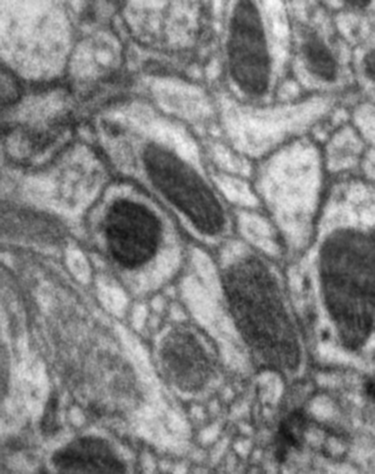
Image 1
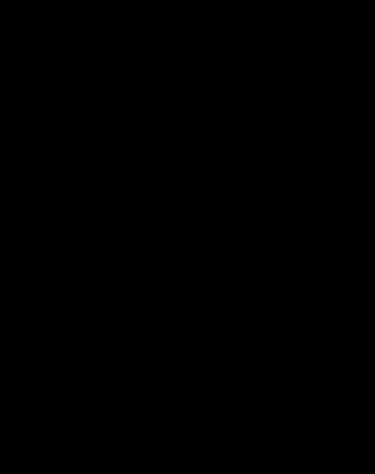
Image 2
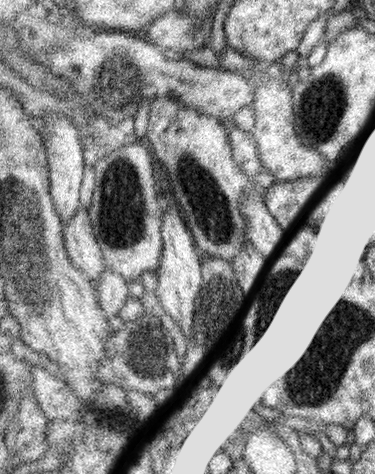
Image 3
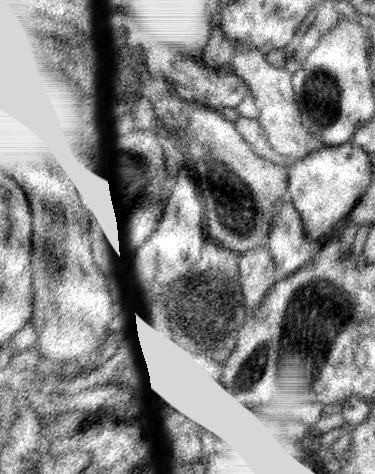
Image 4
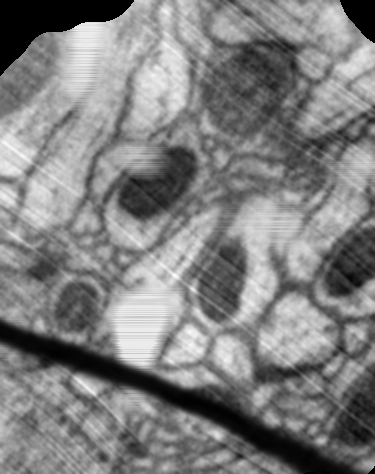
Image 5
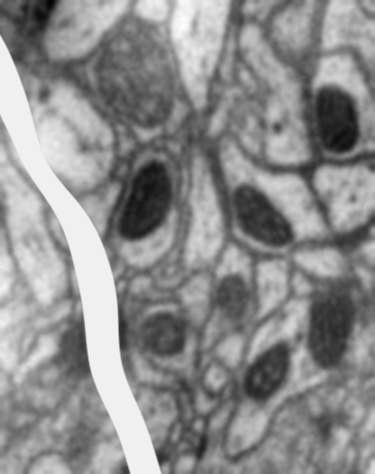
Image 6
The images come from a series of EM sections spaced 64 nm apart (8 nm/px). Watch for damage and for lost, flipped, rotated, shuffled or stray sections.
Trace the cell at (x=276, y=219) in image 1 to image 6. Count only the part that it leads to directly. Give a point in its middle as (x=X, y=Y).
(x=357, y=192)

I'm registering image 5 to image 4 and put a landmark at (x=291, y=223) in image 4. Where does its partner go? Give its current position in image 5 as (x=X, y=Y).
(x=243, y=335)

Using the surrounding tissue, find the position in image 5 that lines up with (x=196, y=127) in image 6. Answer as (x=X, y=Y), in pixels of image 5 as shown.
(x=254, y=171)

